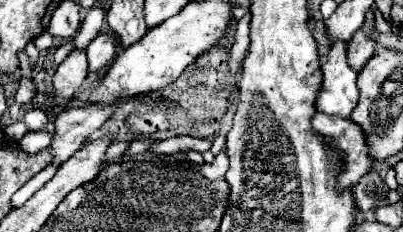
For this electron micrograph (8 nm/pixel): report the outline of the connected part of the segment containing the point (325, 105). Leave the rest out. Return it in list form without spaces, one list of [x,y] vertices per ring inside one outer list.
[[[334,41],[326,65],[322,65],[324,85],[316,99],[316,109],[322,113],[350,117],[356,101],[360,97],[356,77],[358,71],[348,67],[348,53],[342,41]]]

